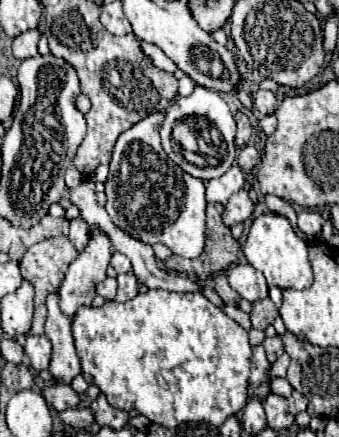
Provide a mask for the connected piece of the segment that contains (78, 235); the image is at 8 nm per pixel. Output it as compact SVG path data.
M73 218L71 226L69 226L69 240L73 242L73 246L77 248L77 252L83 252L87 246L87 238L89 238L89 228L83 222L83 218Z

